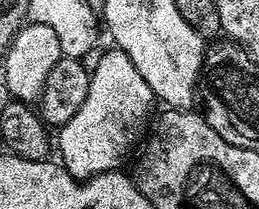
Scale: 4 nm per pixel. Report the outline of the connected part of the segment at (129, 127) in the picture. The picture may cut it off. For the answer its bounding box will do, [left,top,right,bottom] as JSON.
[58,47,154,180]

